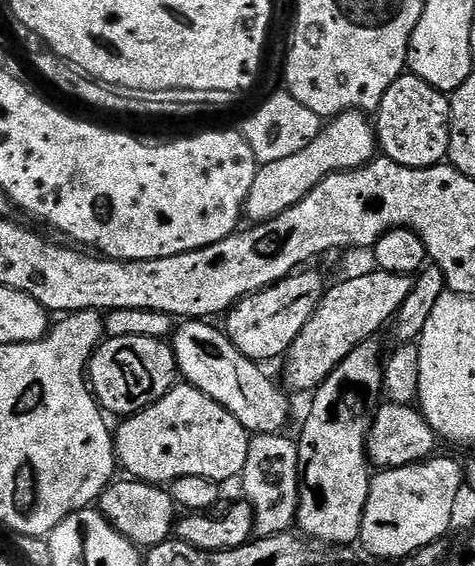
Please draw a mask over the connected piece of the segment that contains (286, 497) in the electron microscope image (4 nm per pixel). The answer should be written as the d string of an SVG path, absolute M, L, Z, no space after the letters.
M259 434L251 437L248 460L240 475L244 501L254 509L255 531L282 534L298 521L298 448L286 436Z

